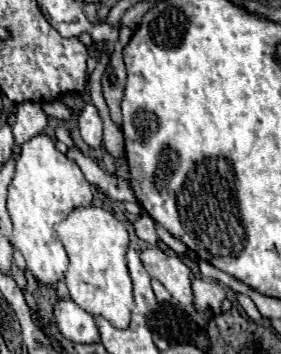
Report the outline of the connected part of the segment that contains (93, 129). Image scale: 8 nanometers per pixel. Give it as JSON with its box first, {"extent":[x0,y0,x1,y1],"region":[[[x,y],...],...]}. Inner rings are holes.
{"extent":[78,103,102,149],"region":[[[92,103],[84,107],[84,111],[78,117],[78,127],[82,133],[82,139],[92,147],[98,149],[102,145],[102,121],[98,117],[98,111]]]}

